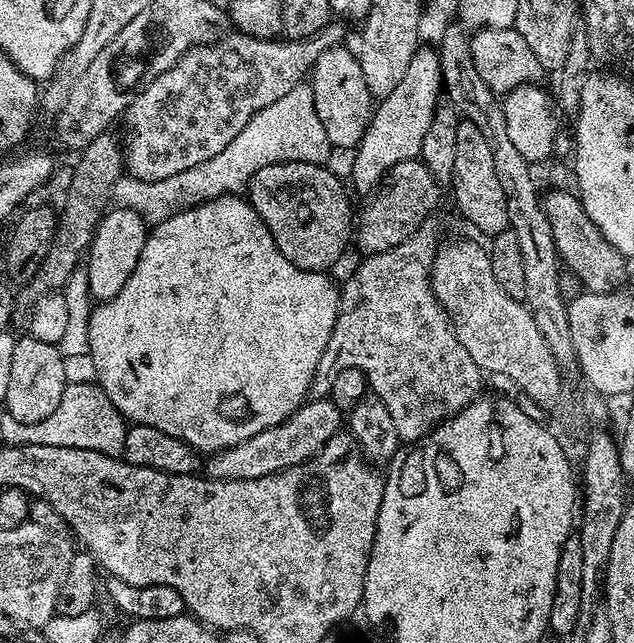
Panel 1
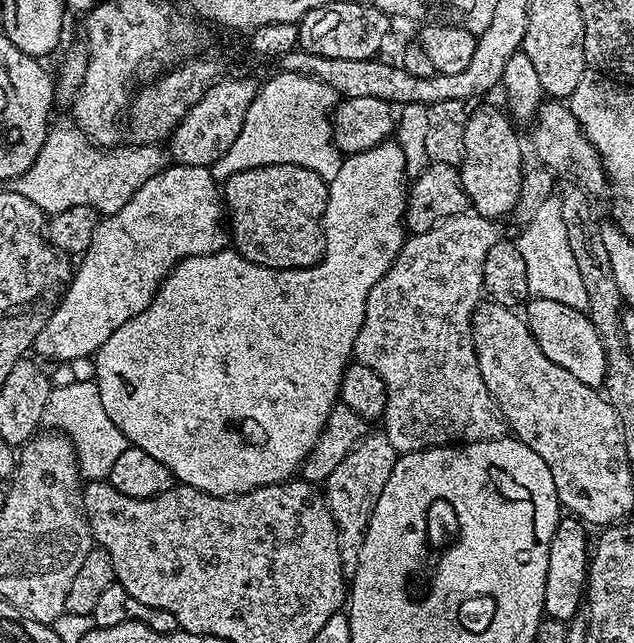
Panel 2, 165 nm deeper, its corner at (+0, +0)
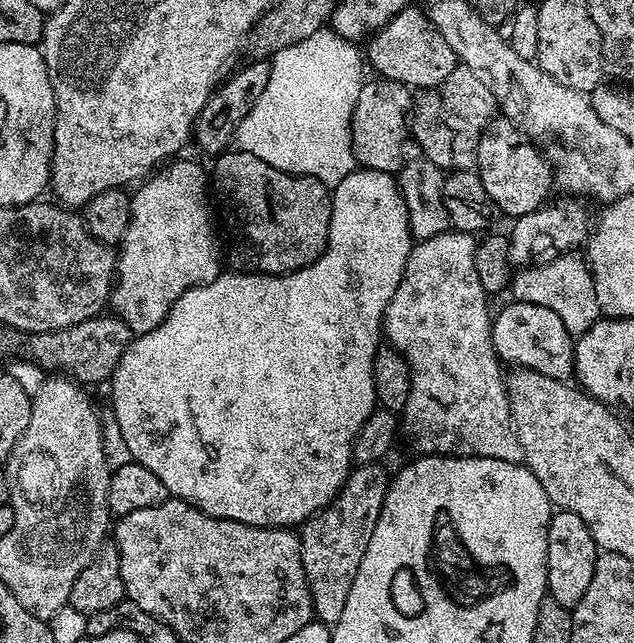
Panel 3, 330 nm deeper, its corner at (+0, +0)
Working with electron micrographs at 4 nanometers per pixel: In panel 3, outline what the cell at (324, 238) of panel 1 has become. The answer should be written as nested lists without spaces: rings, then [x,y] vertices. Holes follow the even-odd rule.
[[[239,150],[221,152],[219,156],[215,157],[213,164],[216,165],[210,168],[210,184],[214,189],[215,199],[217,196],[220,199],[221,206],[224,207],[224,224],[228,227],[229,234],[232,235],[232,260],[236,263],[233,265],[265,276],[285,276],[287,272],[296,272],[300,268],[310,266],[326,250],[330,218],[332,217],[332,197],[329,185],[318,182],[312,176],[295,176],[289,172],[283,172],[266,162],[262,162],[262,158],[254,158],[254,154],[246,154]]]

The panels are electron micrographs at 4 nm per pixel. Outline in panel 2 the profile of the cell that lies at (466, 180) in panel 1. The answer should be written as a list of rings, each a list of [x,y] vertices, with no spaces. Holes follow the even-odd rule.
[[[488,102],[477,103],[480,105],[469,111],[466,122],[466,154],[464,161],[458,167],[471,211],[477,216],[485,216],[487,220],[499,221],[500,216],[507,217],[514,210],[515,203],[518,202],[526,171],[525,165],[520,165],[524,160],[524,152],[520,149],[520,136],[516,133],[517,125],[510,119],[509,113],[504,110],[499,112],[494,105],[484,103]]]

